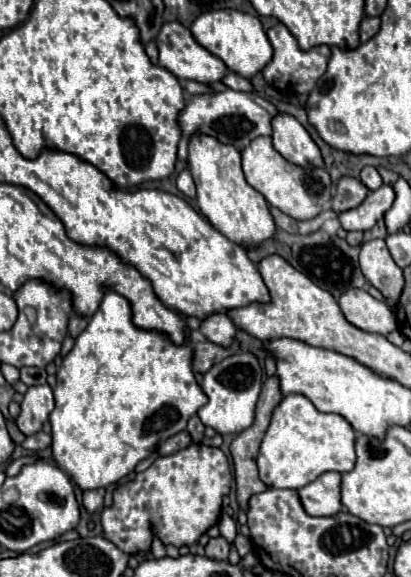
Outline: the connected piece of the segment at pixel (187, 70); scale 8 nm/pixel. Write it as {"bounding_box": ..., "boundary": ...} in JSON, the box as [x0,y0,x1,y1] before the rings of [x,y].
{"bounding_box":[155,21,227,83],"boundary":[[[179,21],[163,23],[155,43],[157,43],[157,49],[159,49],[159,65],[163,69],[171,71],[177,79],[191,79],[191,81],[199,81],[199,83],[215,83],[227,73],[225,63],[219,57],[213,57],[201,45],[197,45],[191,31],[187,27],[183,27]]]}

